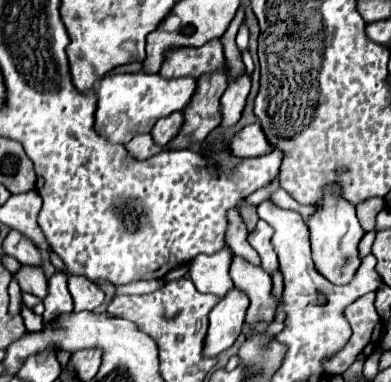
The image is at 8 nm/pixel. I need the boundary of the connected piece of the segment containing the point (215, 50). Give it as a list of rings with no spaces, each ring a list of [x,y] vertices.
[[[215,38],[213,42],[207,42],[199,48],[173,48],[165,52],[165,62],[159,70],[165,78],[181,78],[181,76],[193,76],[199,78],[199,74],[207,74],[213,70],[221,70],[225,66],[225,52],[221,38]]]

